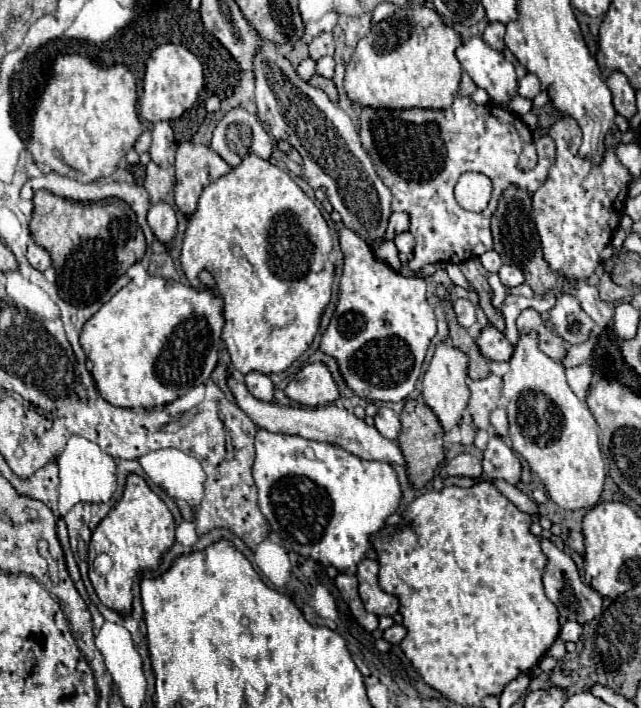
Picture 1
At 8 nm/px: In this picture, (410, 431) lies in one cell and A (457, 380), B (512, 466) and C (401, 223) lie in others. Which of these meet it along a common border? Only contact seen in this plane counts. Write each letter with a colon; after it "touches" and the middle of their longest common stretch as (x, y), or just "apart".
A: touches (433, 413)
B: apart
C: apart

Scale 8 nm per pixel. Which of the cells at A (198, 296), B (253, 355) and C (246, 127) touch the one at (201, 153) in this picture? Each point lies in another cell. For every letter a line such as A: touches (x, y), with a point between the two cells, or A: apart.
A: apart
B: touches (205, 187)
C: touches (219, 156)

